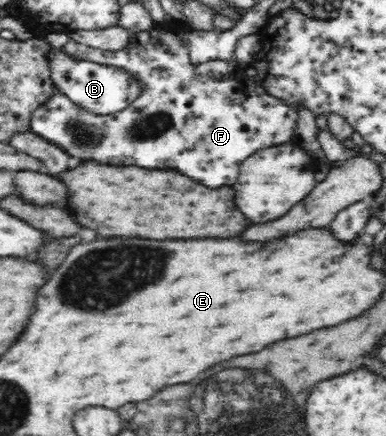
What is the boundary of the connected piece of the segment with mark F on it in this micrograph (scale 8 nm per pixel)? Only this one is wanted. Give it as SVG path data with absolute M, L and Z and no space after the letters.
M153 28L131 33L127 45L119 51L95 49L70 39L64 45L64 50L69 55L125 70L137 82L138 95L123 111L111 115L95 115L73 105L65 94L57 91L32 115L30 130L47 141L56 143L71 157L95 159L109 165L139 165L143 169L177 169L179 173L193 177L207 187L233 185L244 159L265 147L281 146L294 141L298 110L258 89L252 77L241 76L237 69L239 61L213 60L194 65L190 62L190 57L187 57L184 46L173 53L173 40L177 40L177 36L171 29L163 31Z

